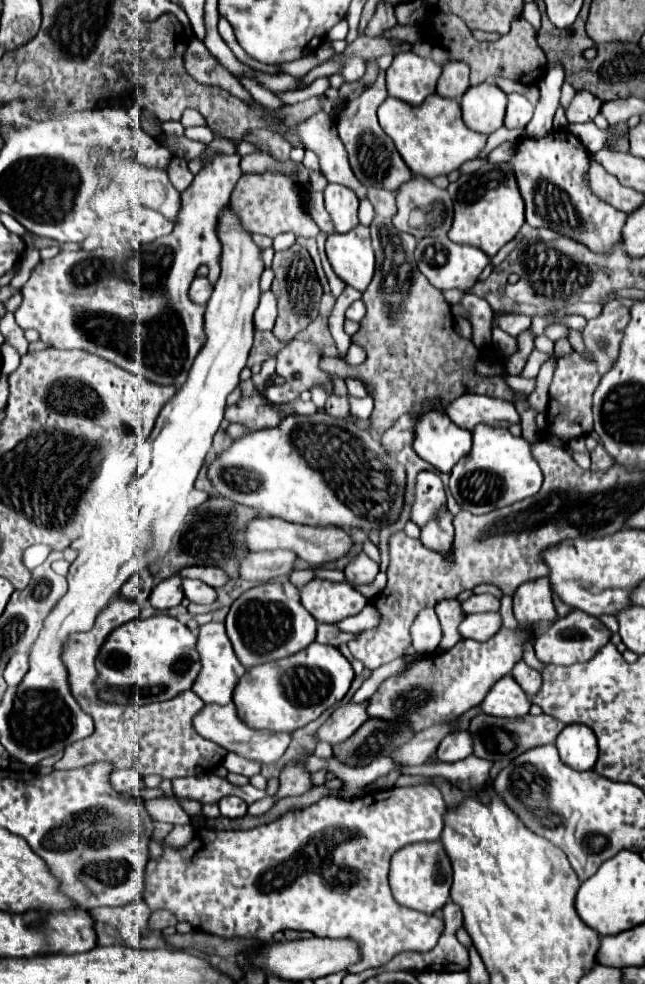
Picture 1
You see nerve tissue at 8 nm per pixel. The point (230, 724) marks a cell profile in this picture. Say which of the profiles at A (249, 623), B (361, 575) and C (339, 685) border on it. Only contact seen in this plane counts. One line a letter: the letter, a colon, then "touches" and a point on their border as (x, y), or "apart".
A: apart
B: apart
C: touches (256, 728)

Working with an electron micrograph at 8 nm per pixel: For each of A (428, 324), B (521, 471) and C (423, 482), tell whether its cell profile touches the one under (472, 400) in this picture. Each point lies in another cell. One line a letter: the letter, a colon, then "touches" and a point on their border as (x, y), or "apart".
A: touches (490, 397)
B: touches (488, 425)
C: apart

